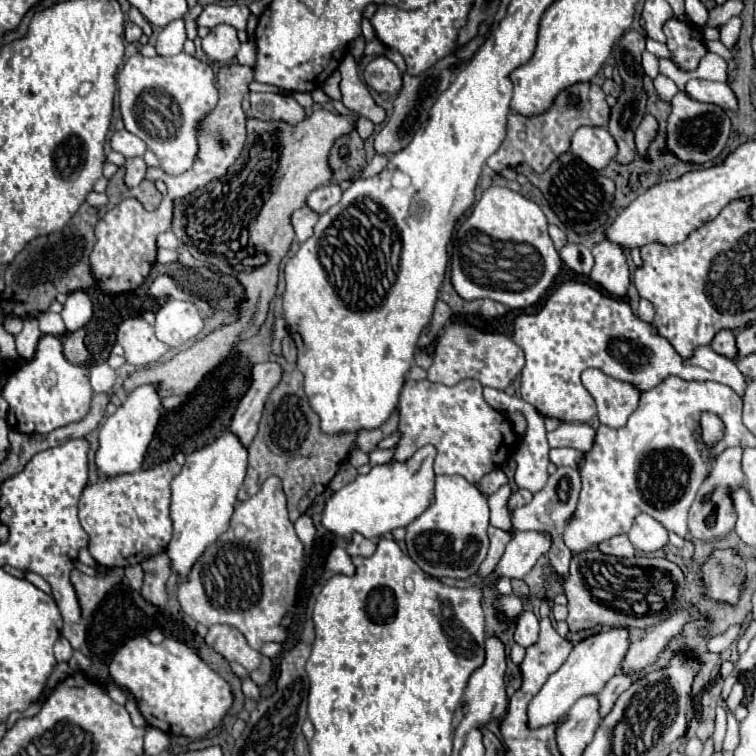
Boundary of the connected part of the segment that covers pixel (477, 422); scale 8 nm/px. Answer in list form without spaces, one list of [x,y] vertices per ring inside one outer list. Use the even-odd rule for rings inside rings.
[[[407,380],[401,402],[399,402],[399,442],[393,452],[395,462],[409,460],[419,448],[433,444],[437,448],[435,456],[435,474],[457,474],[469,480],[471,484],[477,484],[485,474],[489,474],[495,468],[501,468],[507,460],[507,454],[517,444],[517,434],[511,428],[511,422],[507,418],[501,418],[501,412],[491,408],[483,398],[483,386],[477,380],[461,380],[455,386],[445,384],[433,384],[429,380]]]

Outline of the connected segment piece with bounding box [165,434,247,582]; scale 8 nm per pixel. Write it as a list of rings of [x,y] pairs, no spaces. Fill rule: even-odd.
[[[223,434],[207,448],[191,452],[187,462],[171,480],[171,520],[173,538],[167,544],[167,556],[171,560],[171,570],[179,580],[187,580],[195,560],[229,528],[233,508],[237,502],[237,490],[243,484],[247,470],[247,448],[233,434]]]

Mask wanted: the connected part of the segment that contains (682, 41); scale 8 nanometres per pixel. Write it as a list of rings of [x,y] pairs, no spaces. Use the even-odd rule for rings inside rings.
[[[671,18],[663,30],[667,36],[667,46],[673,52],[673,62],[681,70],[695,70],[699,60],[707,53],[707,48],[702,40],[691,38],[691,22]]]

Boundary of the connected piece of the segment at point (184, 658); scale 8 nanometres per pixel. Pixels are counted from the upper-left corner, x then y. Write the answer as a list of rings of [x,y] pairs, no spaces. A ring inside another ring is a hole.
[[[145,636],[129,640],[113,656],[109,672],[119,686],[131,690],[147,724],[167,734],[189,738],[205,736],[221,724],[233,702],[231,686],[227,690],[227,680],[213,672],[193,648],[173,638],[165,638],[161,644],[151,644]]]

